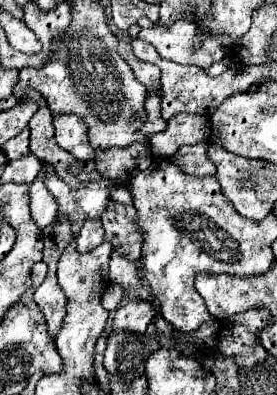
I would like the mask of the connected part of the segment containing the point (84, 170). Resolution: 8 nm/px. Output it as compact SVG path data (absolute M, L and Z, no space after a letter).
M29 90L21 100L31 100L37 102L39 110L33 114L31 122L29 122L29 130L31 130L31 152L43 160L43 162L51 162L57 168L57 174L64 182L69 184L73 189L87 184L89 181L101 180L102 176L96 171L94 162L87 162L80 166L80 173L74 176L70 171L70 165L74 165L76 160L61 146L57 146L55 138L53 138L53 114L47 108L47 102L43 100L43 96L37 90Z

